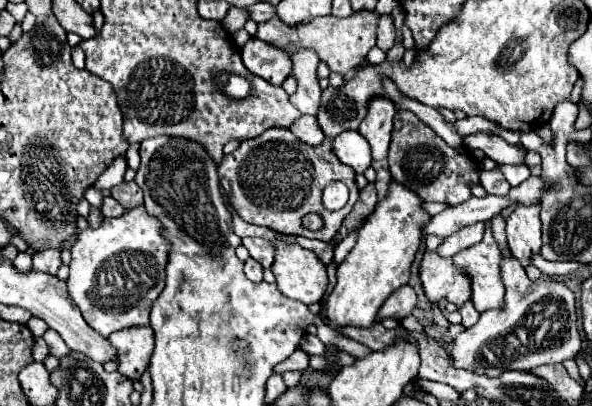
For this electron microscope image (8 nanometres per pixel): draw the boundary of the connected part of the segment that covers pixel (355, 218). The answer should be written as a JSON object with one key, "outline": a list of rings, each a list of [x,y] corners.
{"outline":[[[369,183],[365,189],[361,189],[361,197],[359,197],[359,201],[355,203],[353,211],[345,217],[345,223],[343,223],[343,225],[345,225],[345,227],[349,227],[349,229],[357,227],[365,217],[369,217],[369,215],[373,213],[375,205],[377,205],[375,185],[373,185],[373,183]]]}

